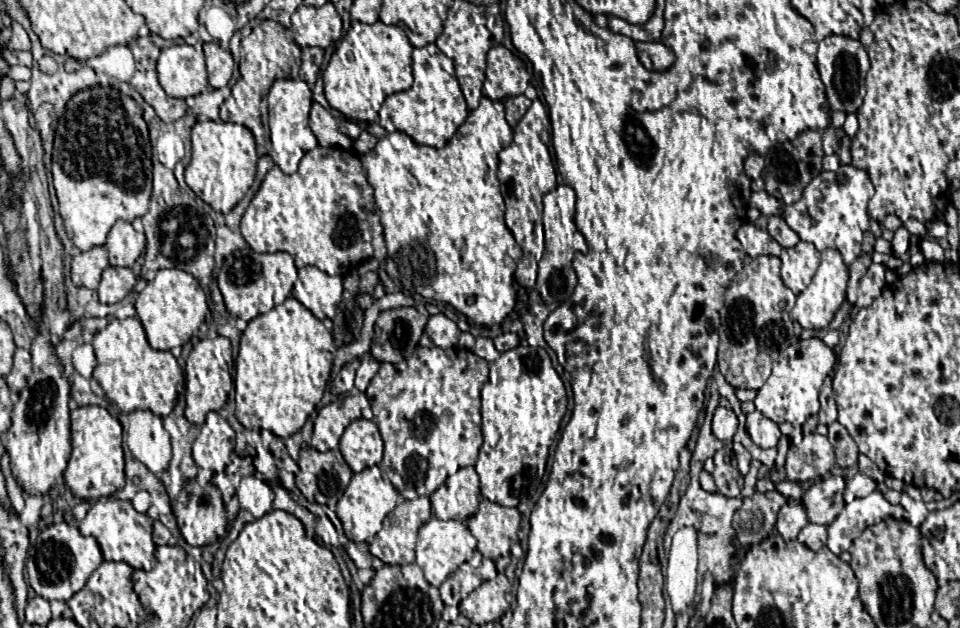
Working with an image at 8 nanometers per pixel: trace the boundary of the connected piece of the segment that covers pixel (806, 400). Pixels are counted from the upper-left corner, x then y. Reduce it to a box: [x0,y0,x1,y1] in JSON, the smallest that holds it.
[754,338,836,426]

